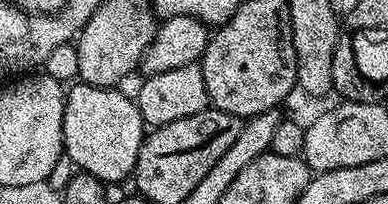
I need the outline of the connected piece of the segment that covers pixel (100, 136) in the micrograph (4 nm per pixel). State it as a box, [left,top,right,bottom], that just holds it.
[63,84,145,184]

